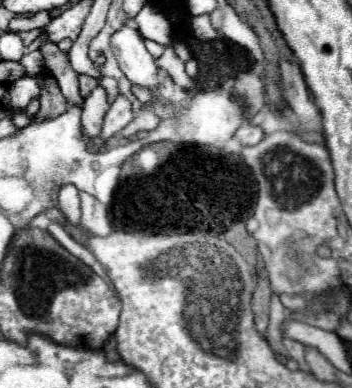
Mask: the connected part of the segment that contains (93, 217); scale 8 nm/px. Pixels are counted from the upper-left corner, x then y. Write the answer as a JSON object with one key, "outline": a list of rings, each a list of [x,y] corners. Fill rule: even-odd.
{"outline":[[[81,192],[81,228],[91,236],[109,236],[113,232],[105,206],[85,192]]]}

